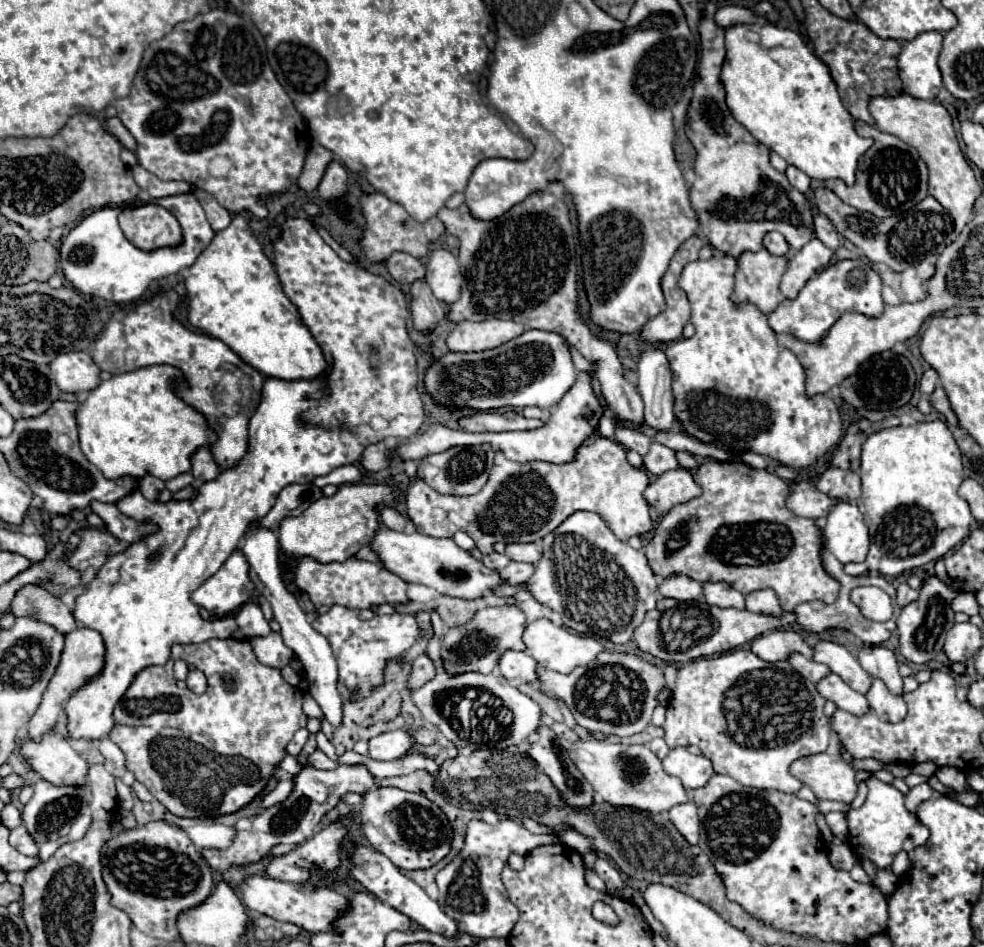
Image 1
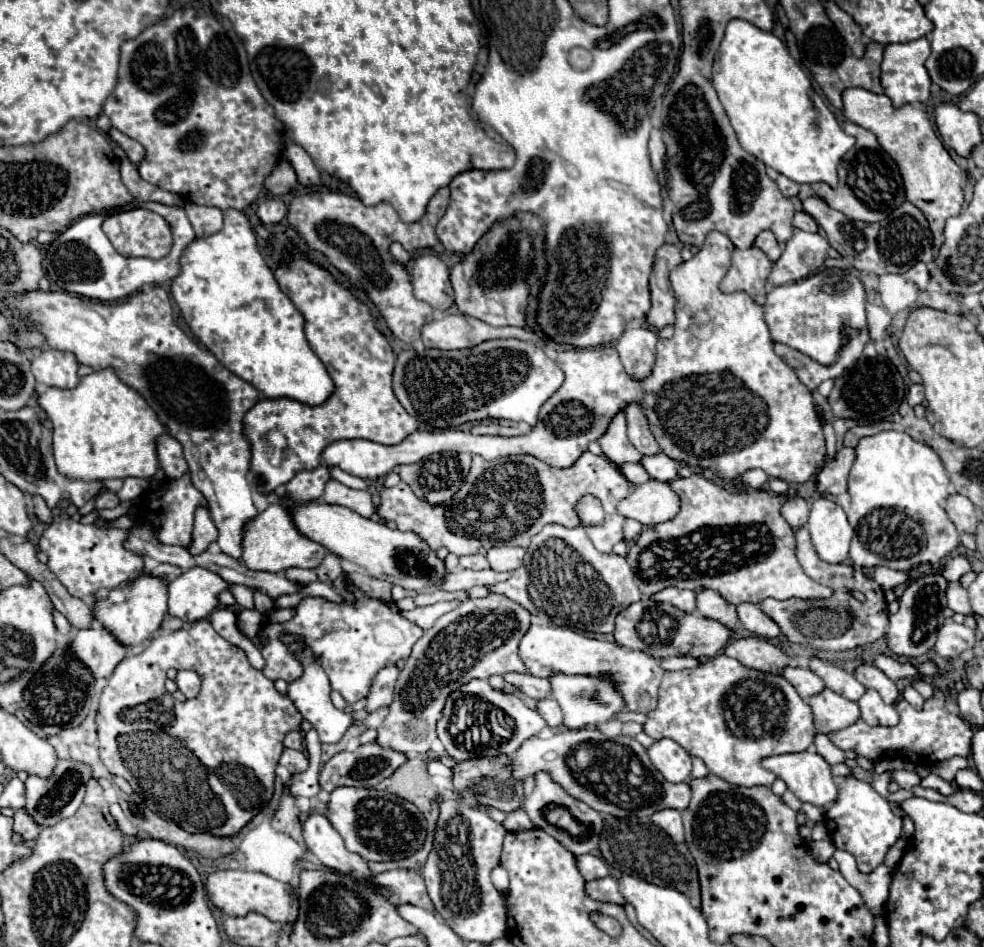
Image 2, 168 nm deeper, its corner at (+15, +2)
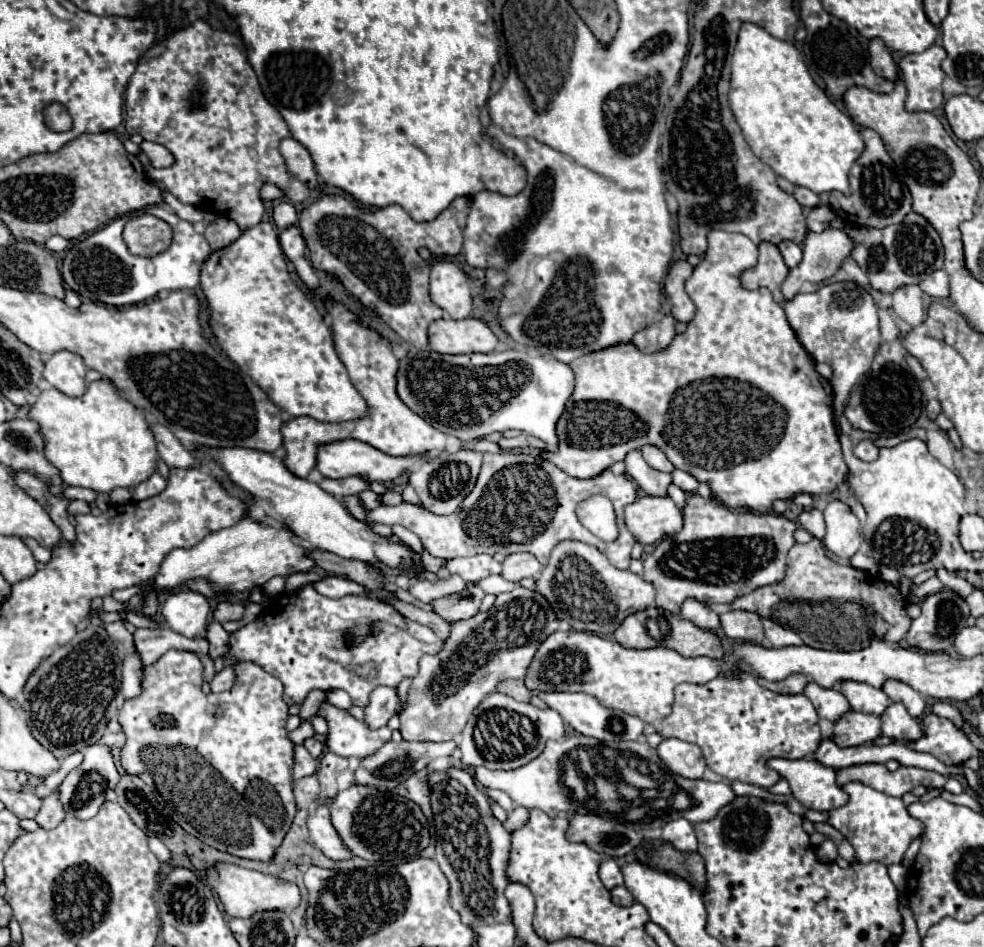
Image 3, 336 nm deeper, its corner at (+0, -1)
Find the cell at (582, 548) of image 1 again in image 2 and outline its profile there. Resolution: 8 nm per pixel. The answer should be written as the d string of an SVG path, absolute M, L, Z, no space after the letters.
M546 525L532 537L524 565L510 579L486 587L516 599L532 615L546 613L554 625L590 633L612 633L616 615L642 597L624 557L600 555L582 527L566 529L560 525Z

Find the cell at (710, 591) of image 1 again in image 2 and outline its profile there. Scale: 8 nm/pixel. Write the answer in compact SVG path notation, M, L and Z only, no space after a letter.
M698 591L698 613L706 619L714 619L728 629L738 629L740 619L736 615L736 607L724 601L716 591Z

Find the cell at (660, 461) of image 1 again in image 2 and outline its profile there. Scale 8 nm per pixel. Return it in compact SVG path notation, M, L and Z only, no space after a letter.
M658 453L654 457L642 457L642 467L648 471L652 479L670 483L678 477L678 463L674 459L668 459L664 453Z

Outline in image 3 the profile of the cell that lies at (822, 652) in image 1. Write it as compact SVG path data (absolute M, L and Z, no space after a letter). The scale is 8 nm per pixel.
M843 682L839 686L843 696L849 700L851 708L857 712L869 712L869 714L883 714L883 710L891 704L887 694L879 688L867 686L863 682Z

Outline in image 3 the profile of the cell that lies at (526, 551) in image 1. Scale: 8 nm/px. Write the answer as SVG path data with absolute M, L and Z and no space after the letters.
M515 552L503 560L501 576L511 582L521 582L523 578L533 578L541 572L541 566L533 554Z

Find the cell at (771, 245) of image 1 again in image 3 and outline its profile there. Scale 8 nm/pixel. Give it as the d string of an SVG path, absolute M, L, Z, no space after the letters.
M787 240L779 242L779 252L781 252L781 256L789 268L793 268L801 262L801 246L795 242L787 242Z

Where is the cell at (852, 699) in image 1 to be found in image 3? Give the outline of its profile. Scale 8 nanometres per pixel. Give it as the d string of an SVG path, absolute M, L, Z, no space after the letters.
M849 710L835 722L833 736L839 746L859 746L873 742L881 734L881 720L877 714L859 714L855 710Z

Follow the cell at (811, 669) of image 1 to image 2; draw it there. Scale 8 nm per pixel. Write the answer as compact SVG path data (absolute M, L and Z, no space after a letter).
M786 667L784 669L784 679L798 691L798 695L802 699L808 699L808 697L812 697L812 695L816 695L824 689L824 681L818 675L814 675L810 669Z

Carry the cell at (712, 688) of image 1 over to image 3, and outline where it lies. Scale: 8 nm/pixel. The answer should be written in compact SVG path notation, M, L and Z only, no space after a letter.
M733 670L733 678L719 674L703 686L683 682L675 688L673 712L661 720L663 738L679 738L691 744L697 744L705 756L707 766L725 780L741 780L745 784L755 784L771 788L779 782L779 774L767 766L769 758L809 758L815 754L821 742L819 716L811 706L811 700L805 694L777 694L767 688L761 688L753 674L747 670Z

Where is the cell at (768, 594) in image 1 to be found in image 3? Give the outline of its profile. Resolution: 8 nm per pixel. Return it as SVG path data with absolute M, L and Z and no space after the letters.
M763 618L763 628L765 628L765 638L771 642L773 648L785 648L785 646L801 646L801 638L793 632L793 630L787 630L783 626L779 626L777 622L769 620L769 618Z

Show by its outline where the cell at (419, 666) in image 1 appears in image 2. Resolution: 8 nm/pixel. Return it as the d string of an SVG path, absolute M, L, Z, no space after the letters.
M386 667L372 679L372 685L370 685L370 691L368 691L368 697L366 697L368 699L368 703L366 703L368 713L374 713L376 709L392 703L394 683L398 679L398 673L400 671L396 667Z

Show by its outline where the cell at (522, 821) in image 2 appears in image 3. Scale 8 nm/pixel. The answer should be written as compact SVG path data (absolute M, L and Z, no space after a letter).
M515 808L509 818L503 822L503 826L509 830L509 832L515 832L519 826L523 826L529 818L529 810L527 808Z

